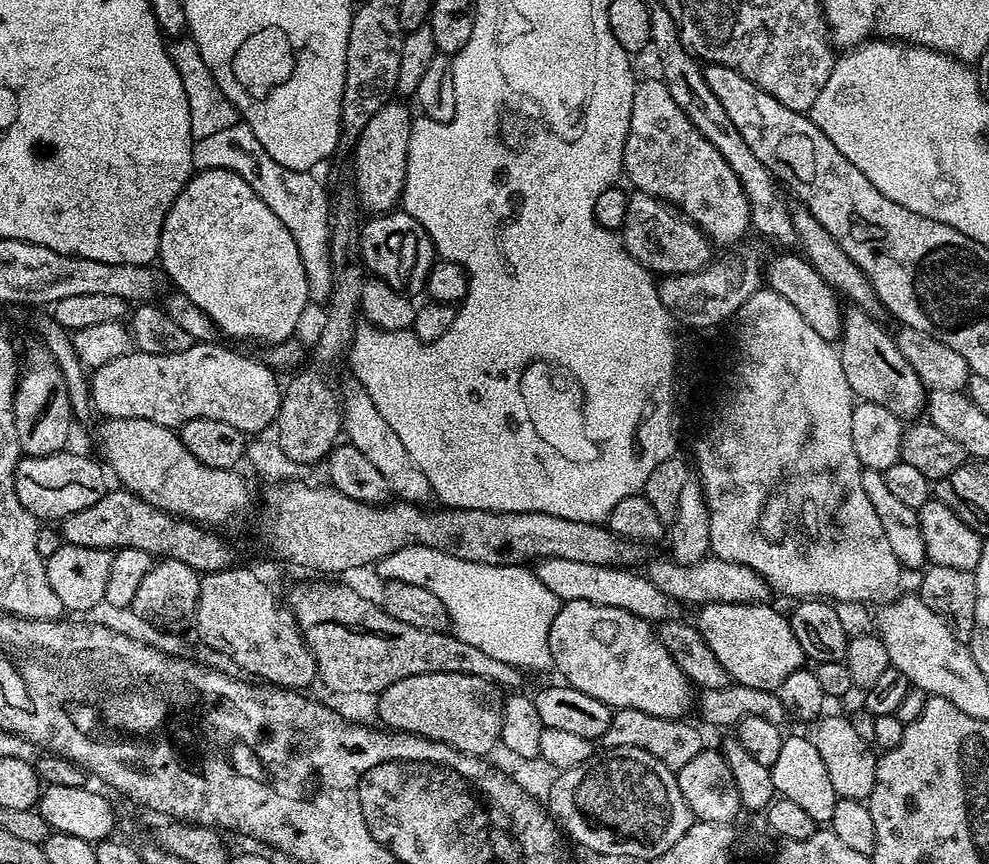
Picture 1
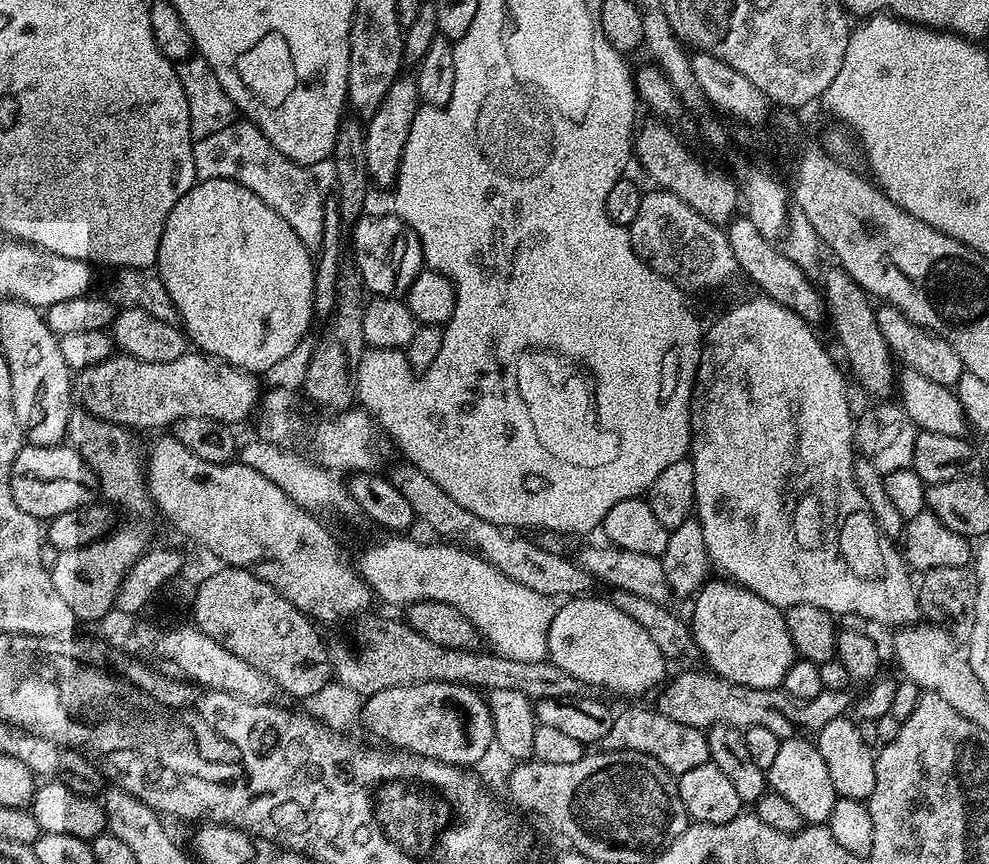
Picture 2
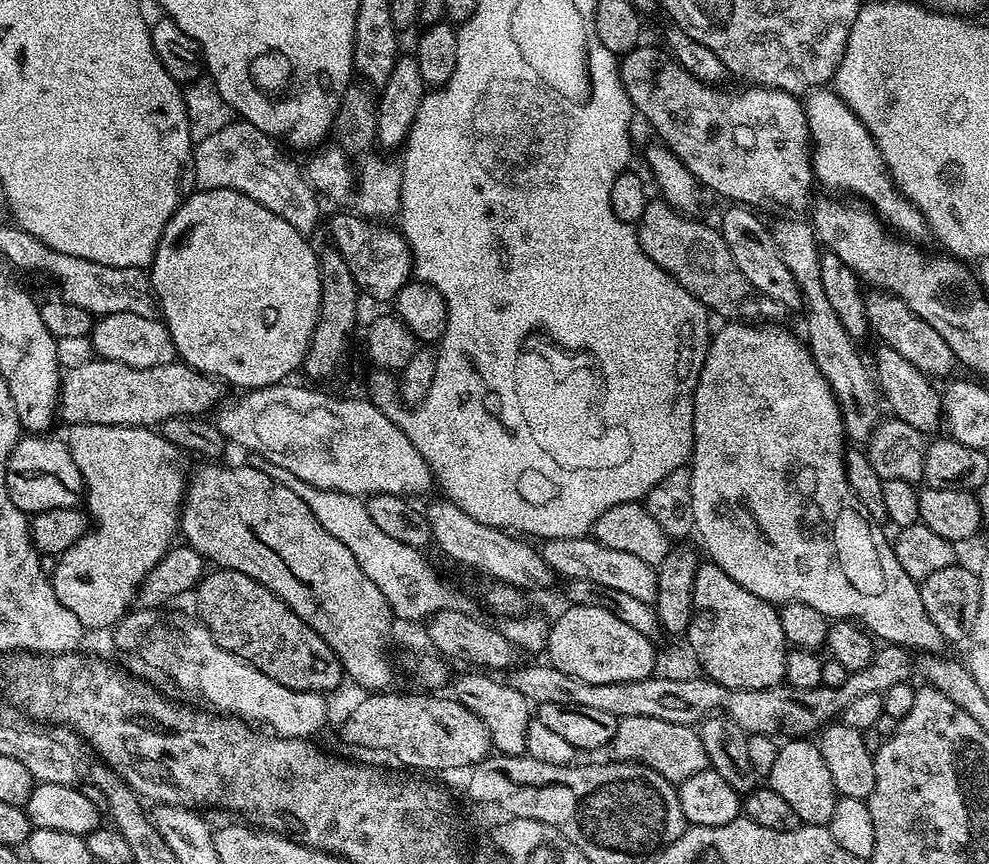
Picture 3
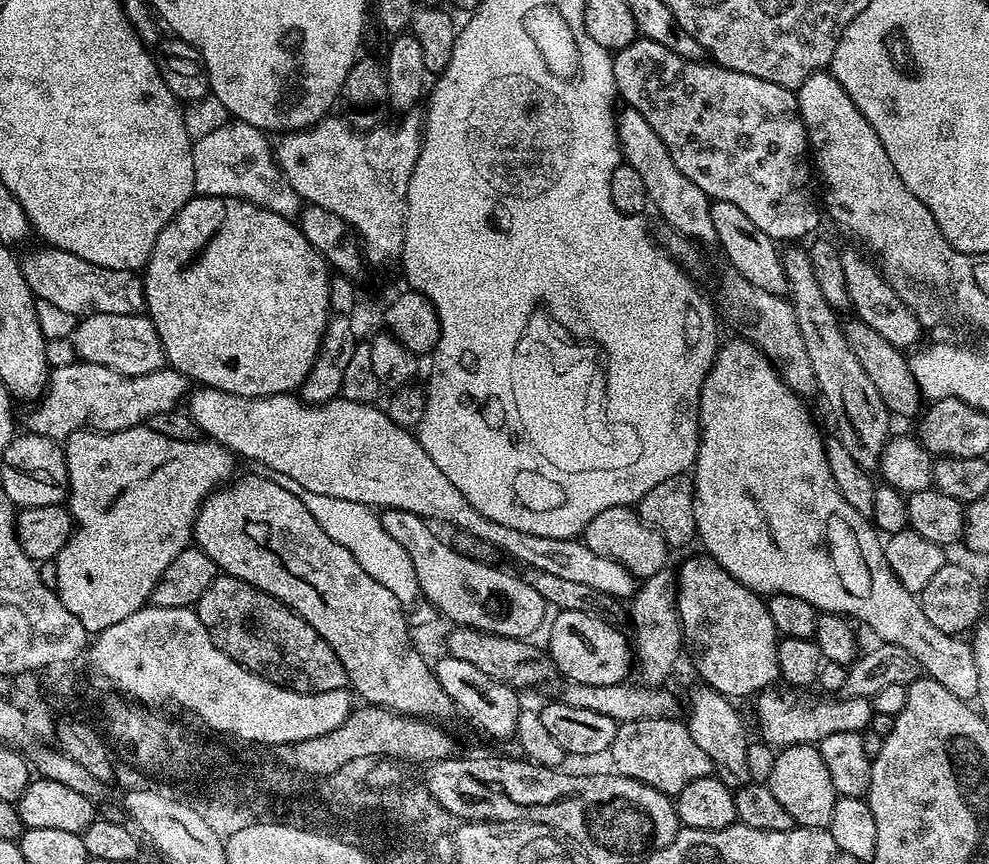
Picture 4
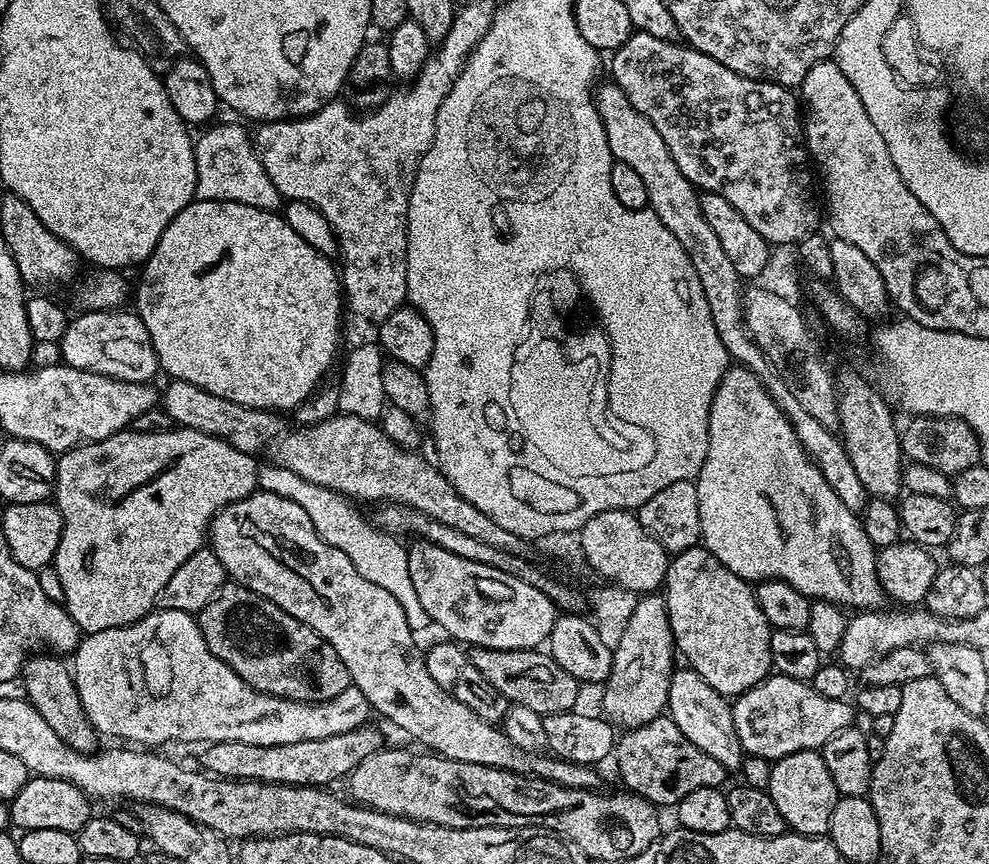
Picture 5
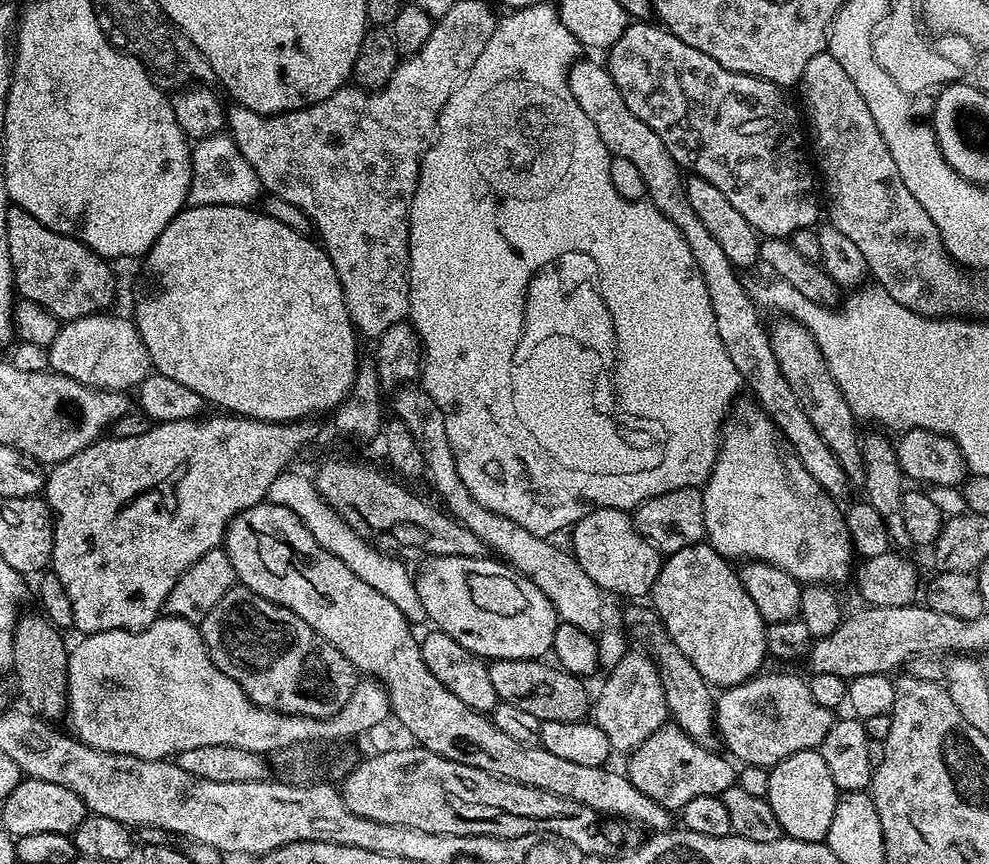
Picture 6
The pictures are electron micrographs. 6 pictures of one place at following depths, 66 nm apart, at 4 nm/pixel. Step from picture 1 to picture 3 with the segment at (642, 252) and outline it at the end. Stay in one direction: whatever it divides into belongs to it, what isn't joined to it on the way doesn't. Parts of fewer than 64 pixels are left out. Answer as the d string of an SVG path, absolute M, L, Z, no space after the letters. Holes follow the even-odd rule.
M652 198L647 201L645 212L639 223L635 225L638 242L650 258L666 274L670 274L683 288L690 290L694 298L698 298L709 313L716 312L724 322L776 322L786 309L781 304L766 298L750 282L746 282L746 274L734 266L734 258L730 258L730 250L726 250L726 242L715 227L703 224L700 218L676 212L665 200Z

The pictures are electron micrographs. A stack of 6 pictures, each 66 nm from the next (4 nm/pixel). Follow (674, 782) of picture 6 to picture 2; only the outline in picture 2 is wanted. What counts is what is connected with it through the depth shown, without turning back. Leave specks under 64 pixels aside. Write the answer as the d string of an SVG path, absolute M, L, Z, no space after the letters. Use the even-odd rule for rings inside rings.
M655 707L624 708L612 717L612 725L602 738L599 747L605 752L637 752L654 758L673 777L679 778L686 770L694 770L694 766L709 763L708 737L705 729L694 726L682 726L682 722L673 722L666 718Z

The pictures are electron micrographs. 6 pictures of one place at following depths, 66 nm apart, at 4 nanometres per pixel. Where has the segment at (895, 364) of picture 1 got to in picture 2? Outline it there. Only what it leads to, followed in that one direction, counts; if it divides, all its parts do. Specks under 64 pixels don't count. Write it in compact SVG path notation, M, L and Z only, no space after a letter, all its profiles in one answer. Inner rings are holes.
M839 266L832 269L824 276L822 283L822 295L827 319L832 319L832 328L836 331L836 340L848 359L847 371L852 371L851 379L861 384L866 391L876 398L888 398L894 392L894 372L892 376L892 364L894 357L892 351L886 346L886 338L882 338L882 330L878 330L876 321L876 308L867 292L846 274L846 270Z

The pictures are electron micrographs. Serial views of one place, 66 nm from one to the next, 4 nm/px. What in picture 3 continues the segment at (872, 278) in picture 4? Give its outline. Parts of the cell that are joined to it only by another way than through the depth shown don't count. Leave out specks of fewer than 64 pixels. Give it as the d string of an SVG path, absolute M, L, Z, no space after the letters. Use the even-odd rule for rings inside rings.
M872 290L865 295L864 305L871 335L876 335L875 339L879 343L898 350L898 354L902 354L906 362L914 362L914 366L918 366L918 370L922 370L925 376L937 378L952 367L957 367L956 355L950 350L950 346L946 346L946 338L942 338L942 334L938 334L938 330L934 330L930 322L922 322L922 318L918 318L918 314L914 314L914 310L910 310L910 306L902 302L902 298L892 292Z

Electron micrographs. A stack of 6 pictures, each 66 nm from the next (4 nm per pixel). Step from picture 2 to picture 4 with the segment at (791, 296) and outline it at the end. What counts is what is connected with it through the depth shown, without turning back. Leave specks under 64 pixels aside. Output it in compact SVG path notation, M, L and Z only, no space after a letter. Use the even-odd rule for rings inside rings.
M712 200L710 219L714 222L716 244L724 251L725 258L732 263L731 271L746 278L746 282L754 282L754 286L766 290L766 294L787 297L788 279L784 273L781 249L776 249L779 248L777 241L762 234L762 230L758 230L758 226L754 226L754 222L746 218L743 210L738 210L738 206L734 206L734 202Z

